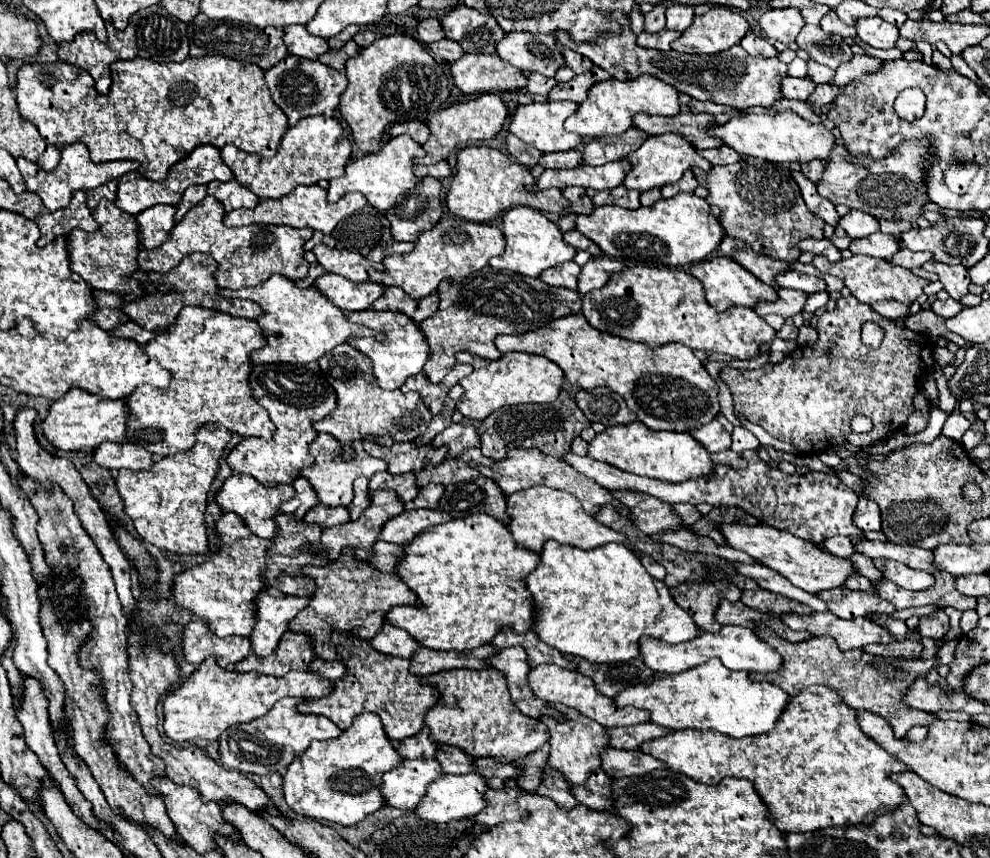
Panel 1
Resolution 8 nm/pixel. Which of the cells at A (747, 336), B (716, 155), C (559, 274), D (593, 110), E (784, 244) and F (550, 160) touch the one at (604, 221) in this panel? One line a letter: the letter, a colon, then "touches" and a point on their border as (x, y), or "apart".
A: touches (656, 266)
B: apart
C: apart
D: apart
E: touches (722, 226)
F: apart

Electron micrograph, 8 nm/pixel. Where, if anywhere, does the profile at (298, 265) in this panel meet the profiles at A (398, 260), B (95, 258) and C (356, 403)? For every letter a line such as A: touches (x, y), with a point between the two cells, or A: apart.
A: apart
B: touches (137, 259)
C: apart

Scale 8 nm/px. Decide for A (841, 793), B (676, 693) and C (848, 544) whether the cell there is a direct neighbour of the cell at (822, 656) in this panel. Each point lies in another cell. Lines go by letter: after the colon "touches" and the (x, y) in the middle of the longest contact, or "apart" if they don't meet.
A: touches (833, 690)
B: touches (782, 688)
C: apart

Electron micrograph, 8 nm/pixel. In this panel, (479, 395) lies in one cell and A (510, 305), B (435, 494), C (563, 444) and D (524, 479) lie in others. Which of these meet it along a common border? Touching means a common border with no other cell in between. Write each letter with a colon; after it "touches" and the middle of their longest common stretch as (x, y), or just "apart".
A: touches (476, 355)
B: apart
C: touches (520, 404)
D: apart

